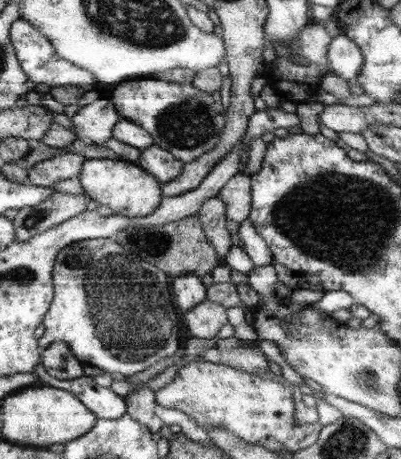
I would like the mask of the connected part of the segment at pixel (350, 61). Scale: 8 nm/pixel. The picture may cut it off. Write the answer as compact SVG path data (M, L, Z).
M344 34L332 40L328 48L328 56L330 69L335 75L344 79L355 78L363 64L360 48Z

